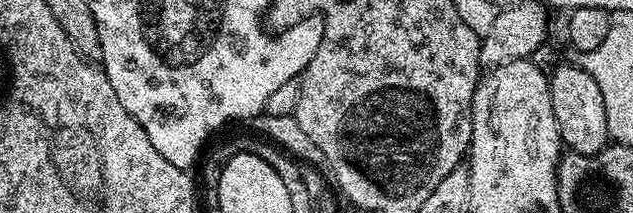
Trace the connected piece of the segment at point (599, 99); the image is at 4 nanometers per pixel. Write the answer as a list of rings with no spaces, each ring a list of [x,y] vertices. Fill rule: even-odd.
[[[558,64],[548,74],[549,94],[551,95],[551,111],[555,123],[559,127],[562,146],[570,153],[578,153],[586,157],[595,155],[600,149],[610,144],[607,131],[607,113],[603,107],[603,95],[595,84],[595,79],[581,69],[580,64]]]

